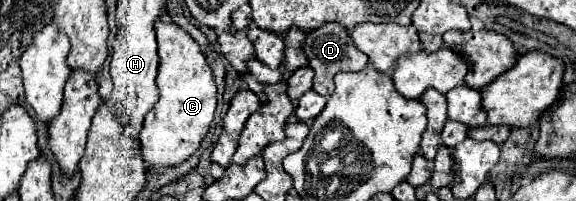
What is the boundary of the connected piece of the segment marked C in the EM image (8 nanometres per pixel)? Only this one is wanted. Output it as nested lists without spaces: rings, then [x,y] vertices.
[[[159,19],[155,23],[155,33],[159,53],[159,73],[155,81],[159,87],[159,99],[145,115],[139,141],[147,167],[163,169],[181,165],[199,149],[215,115],[217,87],[199,45],[179,25]]]

